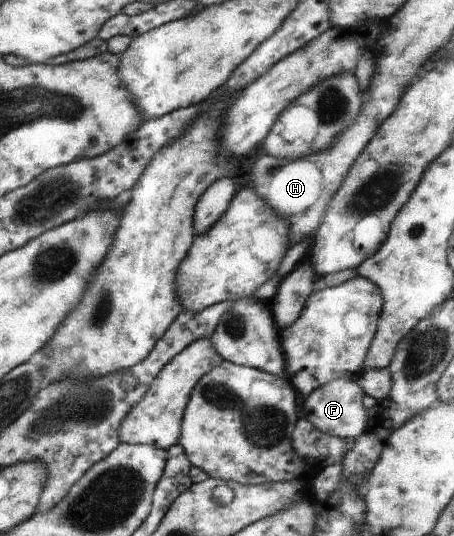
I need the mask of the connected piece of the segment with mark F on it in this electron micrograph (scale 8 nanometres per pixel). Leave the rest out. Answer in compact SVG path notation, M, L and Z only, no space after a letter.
M356 378L333 379L306 396L303 403L307 411L306 419L322 433L339 439L356 439L366 432L369 421L368 409L363 405L365 395Z

